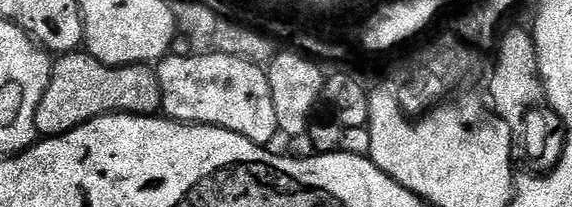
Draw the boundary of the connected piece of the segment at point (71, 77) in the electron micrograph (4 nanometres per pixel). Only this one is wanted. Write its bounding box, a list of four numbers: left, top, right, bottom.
[36,50,162,137]

